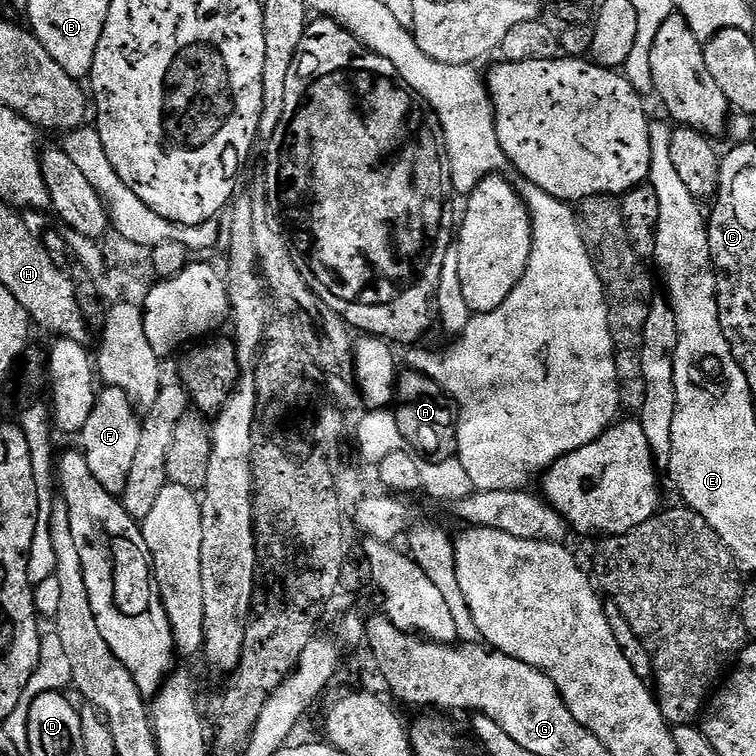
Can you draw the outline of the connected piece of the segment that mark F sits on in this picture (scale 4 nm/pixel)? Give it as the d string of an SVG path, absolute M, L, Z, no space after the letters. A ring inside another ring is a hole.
M105 387L96 397L96 405L90 413L82 432L79 433L78 440L81 440L82 451L86 462L90 466L90 471L94 473L94 478L102 482L111 496L117 498L123 497L126 490L126 478L130 478L130 466L134 466L134 454L138 450L138 445L142 442L142 430L144 429L141 417L138 415L138 409L132 403L130 397L125 392L117 388Z

